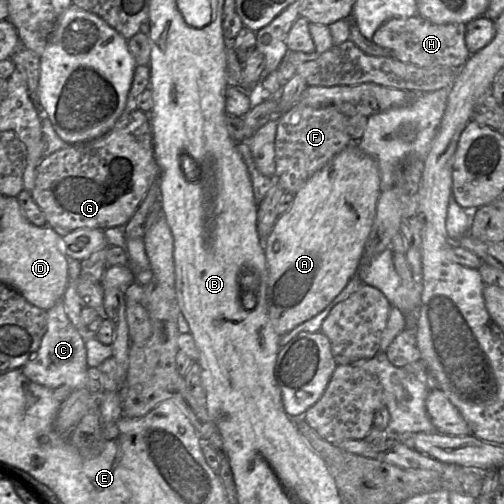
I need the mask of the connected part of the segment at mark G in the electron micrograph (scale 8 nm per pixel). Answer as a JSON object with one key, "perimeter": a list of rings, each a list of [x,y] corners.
{"perimeter":[[[136,109],[128,115],[122,116],[115,126],[105,135],[79,144],[67,144],[66,147],[60,149],[53,154],[46,155],[41,160],[36,170],[35,187],[31,192],[34,201],[43,212],[47,226],[51,227],[61,237],[69,234],[76,229],[107,229],[114,227],[124,227],[132,218],[142,201],[144,200],[149,188],[155,183],[157,178],[158,166],[154,159],[153,153],[153,136],[150,124],[150,112],[143,112]]]}

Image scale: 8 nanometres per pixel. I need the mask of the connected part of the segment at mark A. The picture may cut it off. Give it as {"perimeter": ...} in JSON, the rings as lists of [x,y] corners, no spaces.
{"perimeter":[[[353,143],[314,173],[295,193],[291,208],[278,217],[263,244],[268,268],[268,314],[279,336],[323,311],[357,274],[376,217],[380,193],[380,171],[376,160],[362,152],[358,143]]]}

